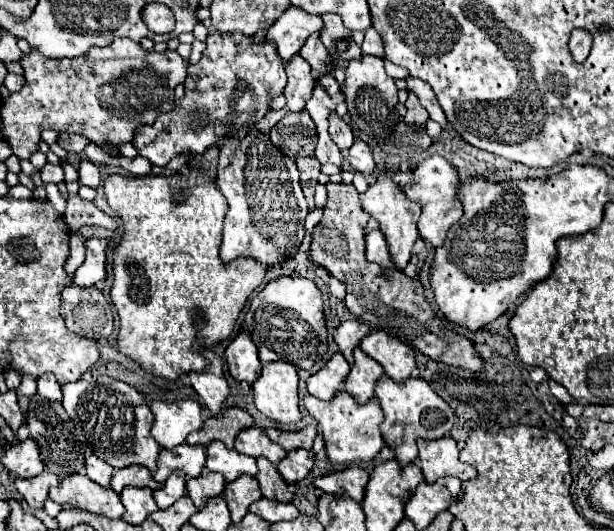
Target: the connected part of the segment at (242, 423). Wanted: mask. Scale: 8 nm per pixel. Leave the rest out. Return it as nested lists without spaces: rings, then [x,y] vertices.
[[[226,408],[220,414],[206,418],[204,426],[200,430],[192,432],[186,438],[186,442],[208,446],[212,440],[222,440],[228,448],[232,448],[236,434],[242,428],[250,428],[250,426],[254,426],[254,420],[248,412],[244,412],[240,408]]]

